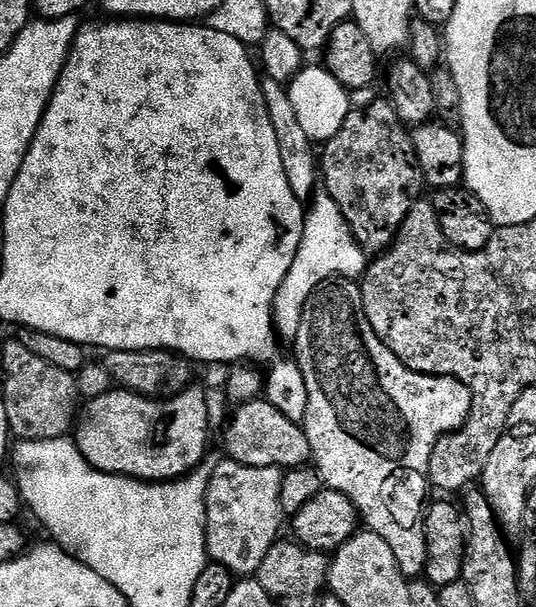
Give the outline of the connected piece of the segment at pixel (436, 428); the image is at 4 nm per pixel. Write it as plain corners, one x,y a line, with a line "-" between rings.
329,279
306,301
304,312
302,313
302,321
298,325
298,337
294,341
294,347
296,347
294,358
296,364
302,369
302,377
306,381
306,393
308,394
308,404
306,405
302,426
306,437
310,441
310,449
312,450
311,462
316,470
319,471
323,486
329,491
342,493
346,497
350,497
350,501
354,501
356,512
359,513
363,526
367,530
373,531
378,537
382,537
382,541
386,541
386,545
390,545
390,549
394,553
394,561
398,561
398,569
404,574
405,579
411,581
423,576
428,564
424,516
426,514
426,504
429,502
428,466
430,465
430,457
434,453
434,445
439,439
459,431
466,420
468,420
468,414
472,408
470,389
466,389
466,385
462,385
462,381
451,379
448,375
423,375
417,371
411,371
383,343
378,337
378,333
374,333
374,329
364,312
360,284
351,279

